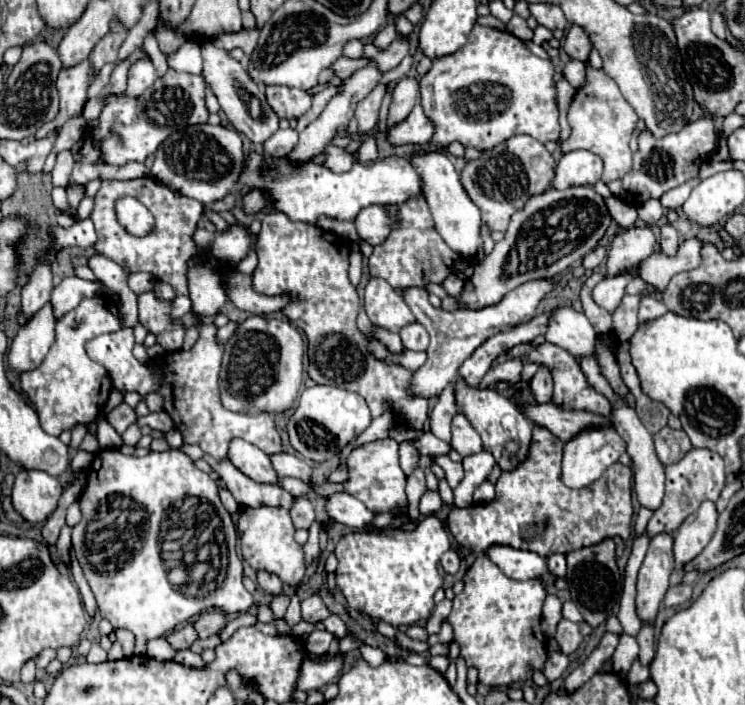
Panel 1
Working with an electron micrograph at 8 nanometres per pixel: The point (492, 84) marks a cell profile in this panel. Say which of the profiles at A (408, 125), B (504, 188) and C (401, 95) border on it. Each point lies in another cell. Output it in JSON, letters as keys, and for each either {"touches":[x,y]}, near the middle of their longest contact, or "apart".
{"A":{"touches":[430,119]},"B":{"touches":[514,136]},"C":{"touches":[419,91]}}

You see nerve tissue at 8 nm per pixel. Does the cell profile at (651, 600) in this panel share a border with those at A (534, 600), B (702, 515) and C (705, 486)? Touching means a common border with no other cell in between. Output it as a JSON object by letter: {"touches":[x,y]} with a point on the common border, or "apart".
{"A":"apart","B":{"touches":[673,552]},"C":{"touches":[661,533]}}

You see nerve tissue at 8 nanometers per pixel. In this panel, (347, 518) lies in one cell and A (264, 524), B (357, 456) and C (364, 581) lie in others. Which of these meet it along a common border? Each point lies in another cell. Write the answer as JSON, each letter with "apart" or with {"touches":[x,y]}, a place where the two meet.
{"A":"apart","B":{"touches":[361,501]},"C":{"touches":[369,532]}}

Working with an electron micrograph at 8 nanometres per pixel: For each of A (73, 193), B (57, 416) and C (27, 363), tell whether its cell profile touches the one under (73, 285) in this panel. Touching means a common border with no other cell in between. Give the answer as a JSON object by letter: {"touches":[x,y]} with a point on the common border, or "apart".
{"A":"apart","B":{"touches":[78,304]},"C":{"touches":[52,312]}}

